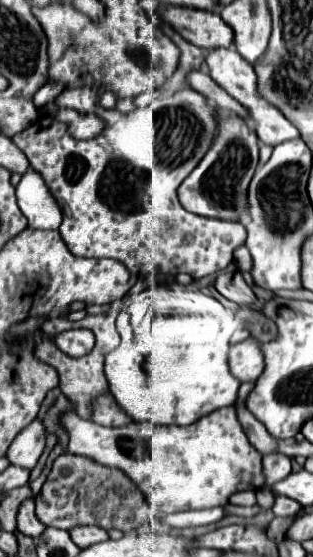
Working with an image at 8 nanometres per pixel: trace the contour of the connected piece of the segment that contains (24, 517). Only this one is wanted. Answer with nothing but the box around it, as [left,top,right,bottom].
[17,497,45,537]

